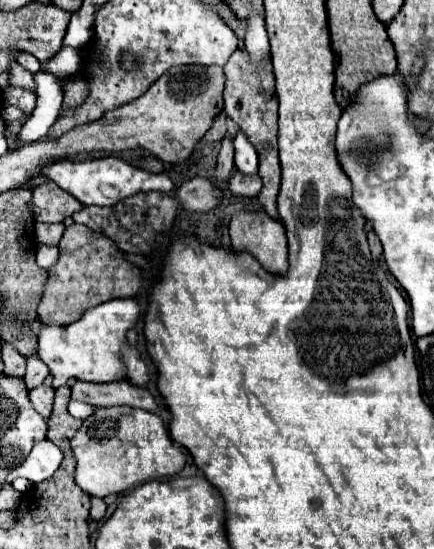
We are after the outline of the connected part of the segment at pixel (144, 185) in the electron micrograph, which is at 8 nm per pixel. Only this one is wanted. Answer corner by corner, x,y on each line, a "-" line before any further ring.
106,156
98,160
58,160
58,162
52,162
50,166
44,166
44,170
40,170
40,176
56,182
60,188
64,188
74,198
78,198
82,204
96,204
96,206
112,206
138,192
148,192
148,190
172,192
174,190
174,184
168,174
164,172
152,174
152,172
140,170
116,156

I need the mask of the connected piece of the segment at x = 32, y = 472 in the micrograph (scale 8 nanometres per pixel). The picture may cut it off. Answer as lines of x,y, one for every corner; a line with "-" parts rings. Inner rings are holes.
42,440
38,442
32,452
28,454
28,458
16,468
12,470
6,477
4,485
11,484
16,476
24,476
30,480
30,484
40,484
46,478
50,478
62,464
62,450
50,442
50,440

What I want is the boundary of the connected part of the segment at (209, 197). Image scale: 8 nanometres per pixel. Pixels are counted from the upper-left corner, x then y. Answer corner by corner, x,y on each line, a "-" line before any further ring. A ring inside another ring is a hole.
198,176
198,178
184,182
176,190
176,198
180,200
180,206
186,212
208,212
214,206
218,206
222,192
216,188
212,180

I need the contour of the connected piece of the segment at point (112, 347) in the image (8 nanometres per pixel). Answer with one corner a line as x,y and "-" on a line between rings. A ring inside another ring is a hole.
134,298
108,300
90,308
78,322
68,326
44,326
38,338
38,356
52,374
52,386
64,386
68,378
82,382
120,382
126,380
126,366
122,362
122,346
126,332
136,324
140,306

